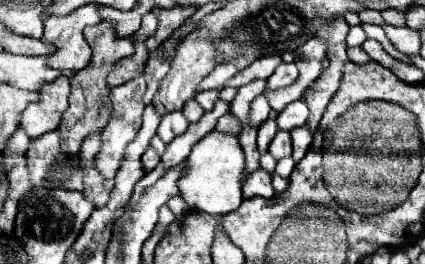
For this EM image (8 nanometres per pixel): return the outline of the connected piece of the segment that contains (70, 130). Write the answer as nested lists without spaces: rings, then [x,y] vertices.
[[[102,20],[100,24],[88,26],[84,30],[84,36],[86,36],[86,42],[90,44],[90,48],[92,48],[92,60],[90,60],[90,64],[84,70],[76,72],[70,78],[70,86],[72,86],[70,106],[64,112],[62,124],[60,124],[60,138],[62,138],[60,140],[60,148],[66,154],[78,154],[80,142],[88,134],[92,134],[96,130],[102,130],[106,126],[106,120],[112,116],[112,102],[108,98],[110,86],[106,84],[106,76],[110,74],[110,70],[114,68],[114,64],[118,60],[134,54],[134,40],[132,38],[118,38],[112,22],[104,22]]]

